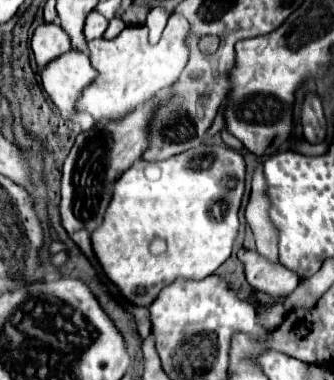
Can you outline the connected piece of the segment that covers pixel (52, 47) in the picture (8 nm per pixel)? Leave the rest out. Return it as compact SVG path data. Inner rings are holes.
M43 23L35 29L31 37L31 49L35 53L37 65L45 67L49 61L59 57L61 53L71 51L69 35L57 23Z

